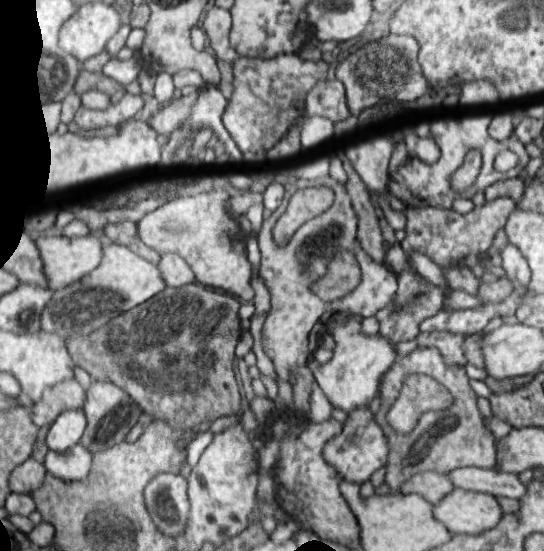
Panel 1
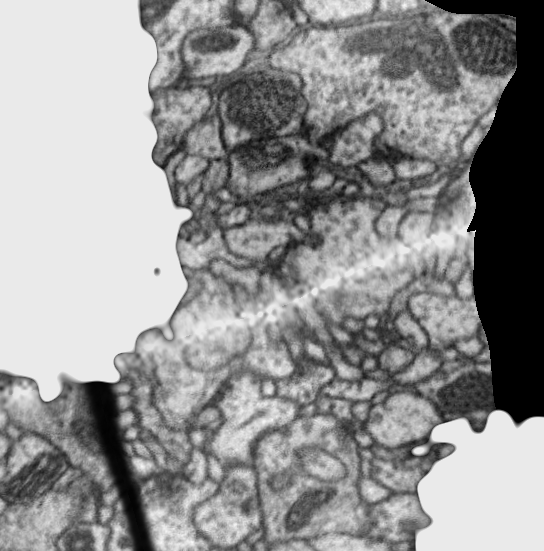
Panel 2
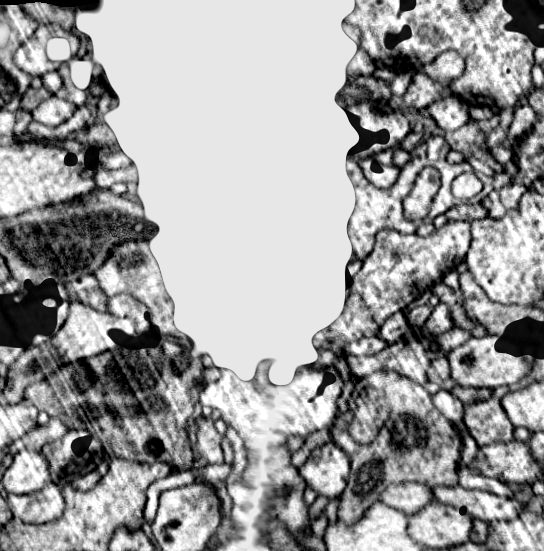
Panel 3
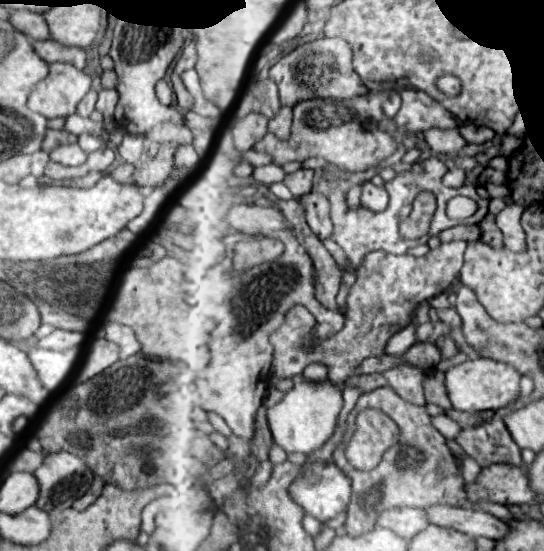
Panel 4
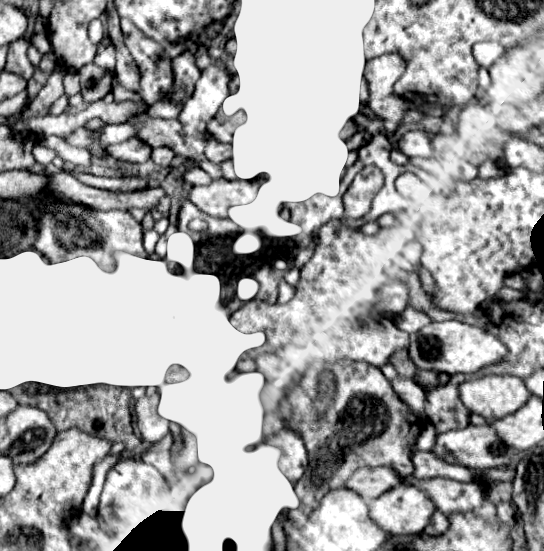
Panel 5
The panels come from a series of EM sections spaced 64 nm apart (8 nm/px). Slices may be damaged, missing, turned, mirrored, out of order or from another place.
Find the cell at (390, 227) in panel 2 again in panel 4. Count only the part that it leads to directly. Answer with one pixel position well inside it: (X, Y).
(455, 179)

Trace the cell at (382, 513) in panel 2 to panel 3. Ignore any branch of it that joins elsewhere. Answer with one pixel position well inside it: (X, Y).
(508, 462)

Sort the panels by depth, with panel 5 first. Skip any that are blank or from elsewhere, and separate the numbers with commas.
5, 3, 4, 1, 2

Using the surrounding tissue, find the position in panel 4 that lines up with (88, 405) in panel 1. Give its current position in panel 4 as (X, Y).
(36, 472)

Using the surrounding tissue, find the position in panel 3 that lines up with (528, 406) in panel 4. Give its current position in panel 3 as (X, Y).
(522, 385)

